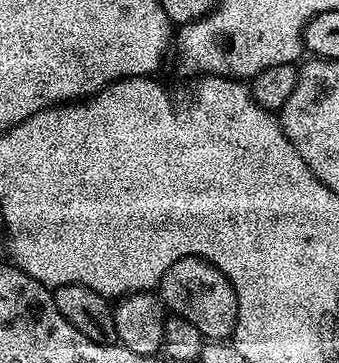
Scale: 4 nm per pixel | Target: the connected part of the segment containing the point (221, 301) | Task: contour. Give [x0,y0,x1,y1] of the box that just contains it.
[158,258,236,340]

